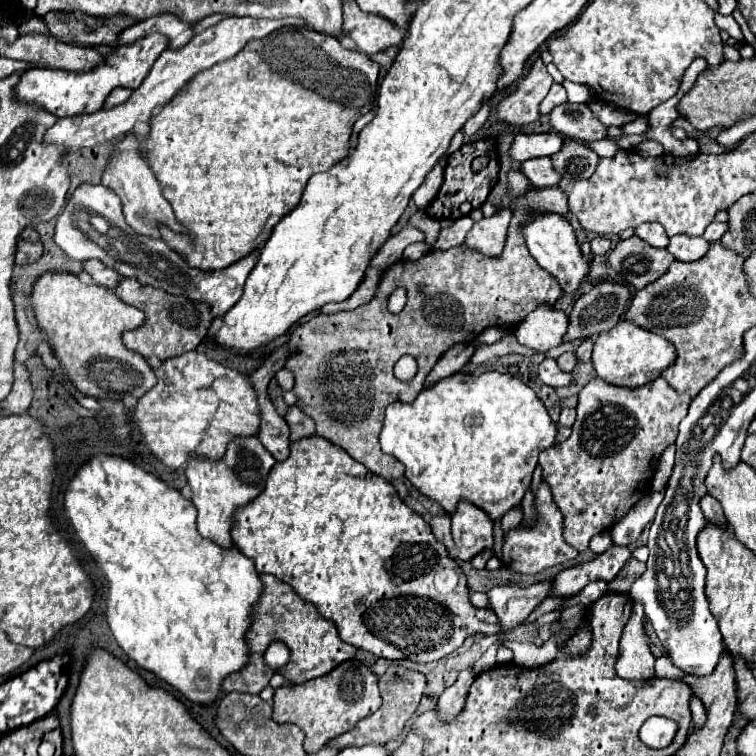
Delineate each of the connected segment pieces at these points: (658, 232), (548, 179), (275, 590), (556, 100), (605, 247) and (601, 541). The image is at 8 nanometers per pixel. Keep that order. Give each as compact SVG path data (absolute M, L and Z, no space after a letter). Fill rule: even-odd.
M656 222L654 224L642 224L642 226L638 226L636 228L636 236L642 238L644 242L648 242L654 248L666 248L668 242L670 242L666 232L664 232L664 228L660 224L656 224Z
M532 158L522 162L522 174L532 182L536 188L546 188L546 186L556 186L562 176L554 170L550 158Z
M262 574L260 578L262 578L262 584L264 584L264 592L262 592L262 598L260 598L260 602L256 606L254 622L252 622L252 628L248 632L248 646L252 650L252 658L250 658L250 662L248 662L248 666L244 670L240 670L238 674L232 674L232 676L228 676L224 680L224 684L222 684L224 694L228 694L228 692L260 694L268 686L268 682L270 682L270 678L274 674L282 674L290 682L304 684L306 680L324 676L324 674L332 672L336 666L340 666L342 662L356 658L358 648L342 642L334 622L318 616L316 608L310 602L302 600L282 580L278 580L274 576L268 576L268 574L266 576ZM274 640L284 642L288 646L288 650L290 650L288 662L282 668L276 668L276 670L270 668L264 662L264 652Z
M552 84L548 96L542 102L542 114L550 114L556 106L560 106L564 102L566 102L566 90L564 90L564 86L562 84Z
M598 236L590 244L592 244L592 254L598 254L598 256L610 252L610 248L612 248L612 240L606 236Z
M602 532L602 534L594 536L594 538L592 538L592 542L590 542L590 550L592 550L594 554L602 554L602 552L604 552L604 550L608 550L610 546L612 546L612 540L610 540L608 532Z

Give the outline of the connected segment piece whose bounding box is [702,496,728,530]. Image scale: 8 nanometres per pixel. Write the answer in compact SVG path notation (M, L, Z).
M712 496L702 498L702 512L708 516L708 520L710 520L714 526L726 530L728 522L726 522L726 518L724 518L724 514L722 514L722 508L720 508L720 502L718 502L716 498L712 498Z

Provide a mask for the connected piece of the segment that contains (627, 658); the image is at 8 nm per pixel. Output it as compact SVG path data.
M634 602L632 616L620 640L620 656L616 662L616 676L624 680L650 680L654 678L654 656L648 648L648 634L642 626L644 610Z

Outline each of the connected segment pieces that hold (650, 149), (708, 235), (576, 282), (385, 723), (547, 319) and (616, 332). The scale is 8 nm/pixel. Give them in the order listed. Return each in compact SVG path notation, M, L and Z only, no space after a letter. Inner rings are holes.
M646 140L646 142L638 144L636 152L640 156L662 156L662 144L660 142L654 142L654 140Z
M712 222L708 228L706 228L706 232L702 234L702 238L706 240L706 242L716 242L718 238L722 238L722 234L726 232L726 224L720 224L720 222Z
M542 214L542 216L534 216L524 226L522 232L524 232L524 238L526 238L532 258L538 262L538 266L542 270L546 270L548 274L552 274L556 278L562 292L574 294L576 290L580 290L584 278L590 272L590 260L582 256L574 228L570 226L570 222L566 218L558 218L558 214Z
M390 666L386 670L386 674L380 676L380 692L384 696L384 704L374 714L360 720L350 732L332 740L328 746L336 746L338 750L342 750L342 748L348 748L348 746L364 746L364 744L372 744L372 742L386 744L390 740L396 740L402 734L408 718L416 712L418 702L420 702L422 692L424 692L424 686L426 686L424 674L414 672L414 670L406 670L402 666Z
M534 310L522 326L514 332L522 346L534 348L538 352L546 352L562 344L562 338L568 328L568 318L560 310Z
M628 320L618 322L618 326L614 326L610 332L600 334L594 342L594 354L592 354L594 370L604 382L614 384L614 386L640 388L660 378L662 370L666 370L674 362L676 362L676 350L670 342L666 342L658 334L650 334L648 330L634 326Z

